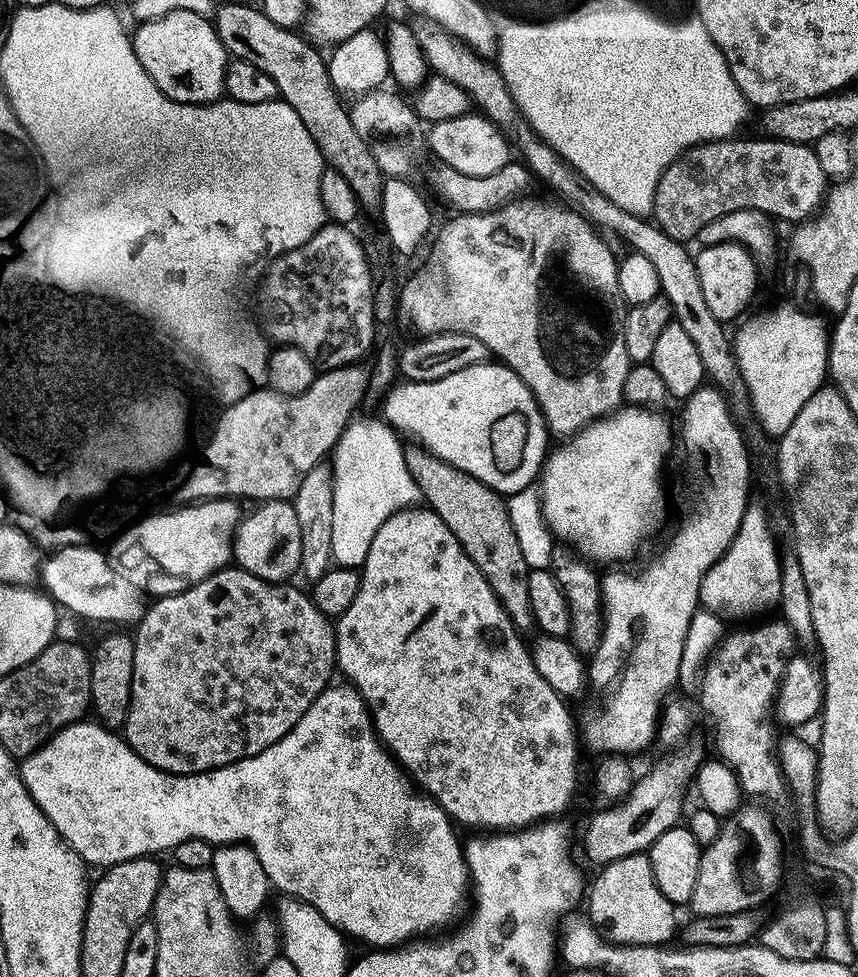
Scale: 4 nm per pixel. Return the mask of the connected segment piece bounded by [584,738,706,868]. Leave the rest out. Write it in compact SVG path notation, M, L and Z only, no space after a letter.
M692 738L664 756L646 774L633 781L623 801L593 818L584 848L589 860L597 866L603 868L618 858L645 853L658 837L681 821L684 790L691 785L706 760L704 746Z

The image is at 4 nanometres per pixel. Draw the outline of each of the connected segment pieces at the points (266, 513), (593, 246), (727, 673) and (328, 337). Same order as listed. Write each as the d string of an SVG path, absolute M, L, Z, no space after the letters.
M270 500L257 508L260 508L257 512L245 515L236 529L235 563L271 584L285 583L295 572L301 571L302 538L298 514L288 500Z
M528 199L510 200L504 207L495 208L489 212L465 212L454 215L453 220L441 230L440 237L436 240L436 248L440 251L440 260L444 263L444 276L448 279L448 288L444 284L431 284L430 281L416 276L408 285L404 284L399 293L399 311L406 319L412 320L413 326L418 331L425 332L425 337L435 338L446 332L464 332L467 336L473 336L486 342L489 353L495 354L499 361L513 368L536 395L549 433L553 437L568 438L585 428L587 424L591 424L592 421L599 420L601 416L615 412L617 408L621 407L624 399L622 382L626 382L626 374L630 367L624 341L624 320L628 317L628 308L618 280L620 273L618 256L612 253L611 246L599 236L600 232L597 226L587 216L563 203L560 203L561 205L547 204L544 200Z
M780 618L758 625L753 632L727 633L714 652L720 661L709 663L702 672L704 708L716 723L715 755L733 769L745 793L764 792L782 780L776 753L778 736L763 720L773 711L786 661L794 652L792 644L792 627Z
M335 222L325 223L309 240L302 242L302 246L275 257L262 277L262 324L267 335L273 341L276 339L277 345L295 348L324 370L363 361L363 356L367 352L369 355L376 339L378 323L375 318L374 273L368 265L363 246L356 241L355 234L348 231L352 230Z

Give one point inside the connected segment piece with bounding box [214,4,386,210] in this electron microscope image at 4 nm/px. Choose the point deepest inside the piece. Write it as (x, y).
(302, 80)

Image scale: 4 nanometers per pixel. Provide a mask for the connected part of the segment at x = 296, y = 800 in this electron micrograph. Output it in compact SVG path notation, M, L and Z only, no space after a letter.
M333 683L331 686L325 688L323 692L321 692L319 698L317 698L316 701L310 706L310 710L306 710L306 714L302 714L302 718L294 726L294 730L290 730L290 734L286 734L283 736L283 738L281 738L281 740L274 742L274 746L270 746L266 750L262 750L258 754L254 754L248 760L240 760L237 764L228 764L225 768L214 768L211 772L198 772L190 776L173 776L170 772L163 772L162 770L158 770L154 766L147 764L146 761L143 760L143 758L139 756L139 754L135 752L132 747L129 746L127 740L121 738L115 731L105 728L104 725L99 722L91 722L92 724L88 724L89 722L81 722L78 724L71 724L71 726L68 728L63 728L63 730L61 730L61 732L57 732L56 735L53 736L52 739L44 745L44 747L39 748L39 750L36 751L33 756L27 757L27 759L25 759L23 763L19 765L18 771L20 773L20 777L24 779L26 790L30 795L32 795L36 805L38 805L38 807L44 811L46 818L54 827L56 827L61 838L63 838L64 841L67 842L69 846L71 846L73 850L80 855L80 858L84 861L85 865L92 866L92 864L104 864L103 866L111 866L114 864L121 864L127 860L136 860L140 856L147 856L152 858L157 854L160 854L156 852L165 851L164 853L167 853L169 850L176 848L182 842L186 842L187 840L205 840L206 843L213 846L234 844L237 843L237 841L247 842L250 847L253 848L253 850L258 854L258 862L262 862L262 870L266 870L269 885L271 885L275 891L277 888L278 891L284 892L280 894L283 894L285 897L291 898L293 900L298 900L301 904L309 904L314 910L320 911L330 924L333 924L336 926L336 928L343 930L349 937L351 937L350 935L357 936L358 939L365 940L366 943L372 944L368 946L371 946L376 950L391 950L397 946L403 945L405 942L411 941L413 939L412 932L420 932L416 934L427 933L424 932L427 930L427 928L436 928L439 926L439 924L446 923L447 920L450 919L451 916L459 910L460 903L462 903L464 900L464 892L466 896L466 891L470 886L468 865L464 863L464 853L462 851L461 841L456 841L455 830L457 831L457 829L454 827L453 821L443 812L442 809L440 809L440 805L437 804L431 796L425 794L423 791L420 791L420 793L415 792L415 790L412 789L413 781L409 779L409 777L406 775L405 769L401 767L396 757L393 756L392 753L384 747L384 744L380 740L379 736L377 736L376 726L372 722L372 713L368 707L367 700L365 700L362 695L361 689L356 686L351 688L351 686L348 684L335 684L336 683Z

